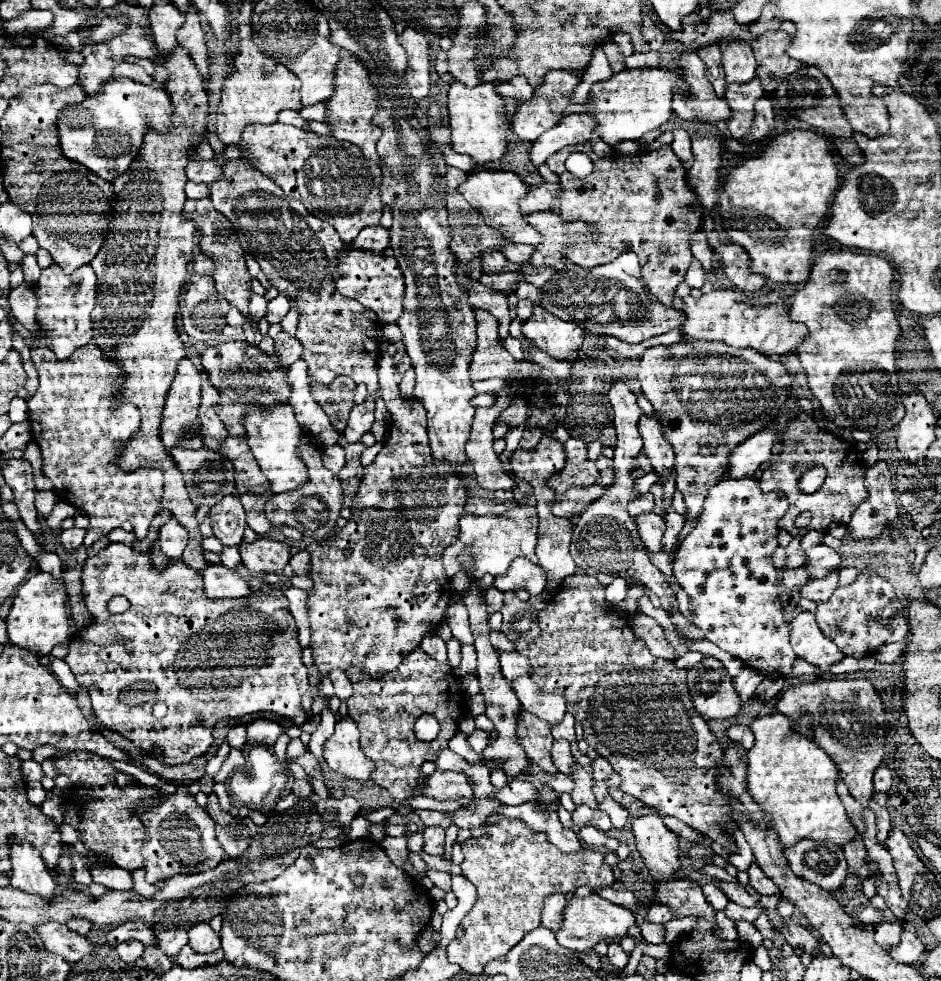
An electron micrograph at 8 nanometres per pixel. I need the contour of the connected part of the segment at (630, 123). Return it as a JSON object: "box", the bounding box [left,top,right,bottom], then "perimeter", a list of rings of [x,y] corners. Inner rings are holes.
{"box":[587,70,685,146],"perimeter":[[[621,70],[609,80],[593,84],[591,100],[587,102],[587,114],[593,116],[597,124],[595,132],[609,146],[615,146],[625,140],[639,140],[643,134],[663,126],[671,118],[671,98],[675,94],[675,88],[679,86],[685,86],[685,82],[677,70]]]}

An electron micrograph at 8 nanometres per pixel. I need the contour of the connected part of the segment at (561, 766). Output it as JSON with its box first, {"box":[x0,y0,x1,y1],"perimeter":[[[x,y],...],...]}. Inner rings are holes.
{"box":[551,740,575,774],"perimeter":[[[555,740],[551,746],[551,758],[555,762],[555,768],[563,774],[571,774],[571,766],[575,764],[575,758],[569,750],[569,742],[567,740]]]}

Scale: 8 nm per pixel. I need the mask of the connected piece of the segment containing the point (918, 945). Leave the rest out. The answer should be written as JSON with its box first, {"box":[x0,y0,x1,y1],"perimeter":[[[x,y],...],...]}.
{"box":[889,932,925,964],"perimeter":[[[903,932],[901,934],[901,942],[893,948],[889,948],[889,954],[893,956],[895,962],[901,962],[901,964],[915,964],[917,960],[923,958],[925,954],[925,946],[923,942],[913,934],[913,932]]]}

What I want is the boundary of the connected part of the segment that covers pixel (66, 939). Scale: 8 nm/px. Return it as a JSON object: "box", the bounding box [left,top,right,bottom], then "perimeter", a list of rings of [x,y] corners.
{"box":[37,922,95,964],"perimeter":[[[47,922],[43,926],[37,926],[37,934],[45,942],[45,950],[49,954],[59,954],[71,964],[93,954],[95,948],[95,944],[89,938],[79,936],[77,932],[69,930],[65,924],[59,922]]]}

